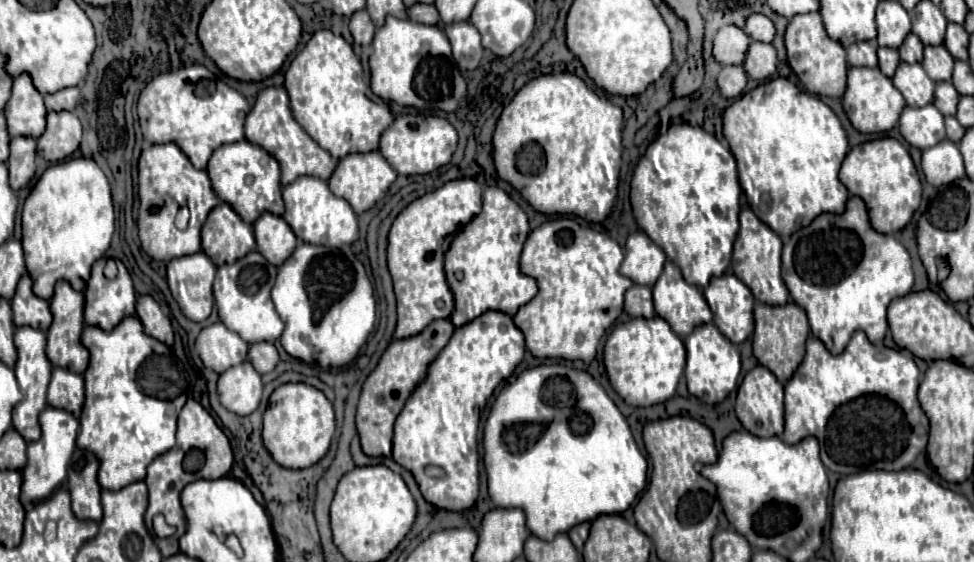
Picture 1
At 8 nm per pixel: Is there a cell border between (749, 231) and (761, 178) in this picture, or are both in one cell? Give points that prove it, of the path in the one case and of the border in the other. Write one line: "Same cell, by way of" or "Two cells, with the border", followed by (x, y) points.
Two cells, with the border (750, 208), (762, 223), (765, 223), (772, 231), (775, 231), (782, 237)

